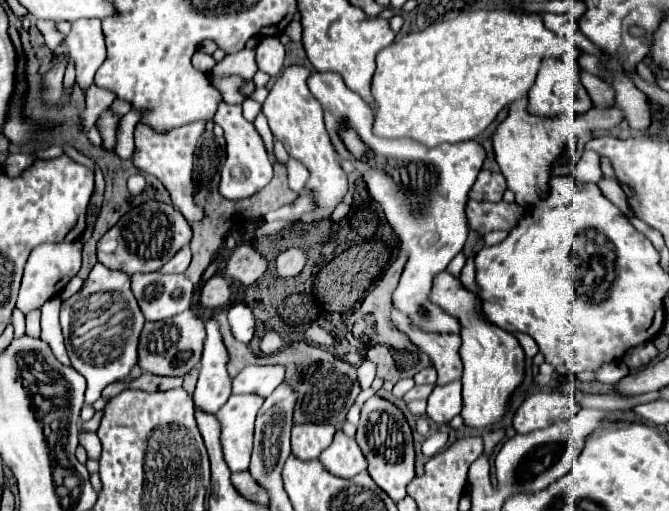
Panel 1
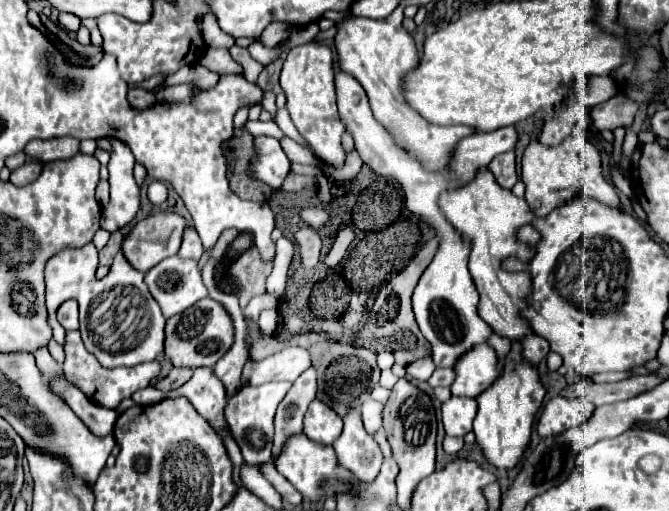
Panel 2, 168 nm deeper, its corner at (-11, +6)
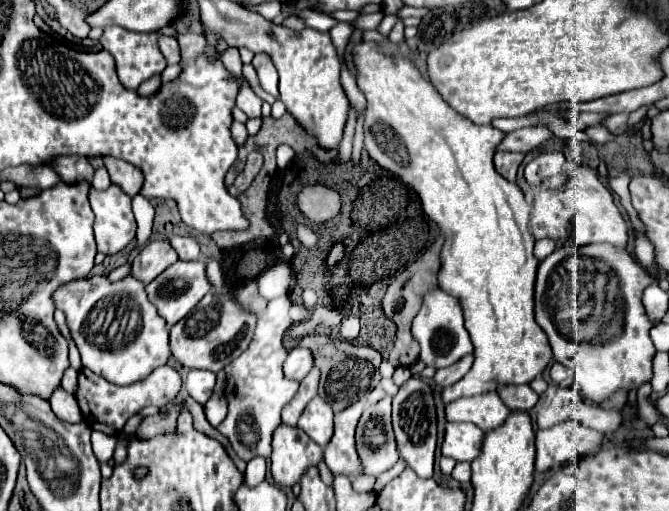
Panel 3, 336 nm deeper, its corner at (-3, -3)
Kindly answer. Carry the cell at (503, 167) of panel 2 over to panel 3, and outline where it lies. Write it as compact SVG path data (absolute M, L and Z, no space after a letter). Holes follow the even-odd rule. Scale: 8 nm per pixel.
M496 153L494 155L494 169L508 181L516 181L518 165L522 163L524 153Z

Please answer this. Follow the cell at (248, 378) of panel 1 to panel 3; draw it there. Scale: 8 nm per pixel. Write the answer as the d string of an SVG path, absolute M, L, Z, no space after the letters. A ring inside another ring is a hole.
M294 347L292 351L288 351L288 359L284 361L284 377L300 381L302 377L308 375L310 369L312 369L312 355L308 349Z

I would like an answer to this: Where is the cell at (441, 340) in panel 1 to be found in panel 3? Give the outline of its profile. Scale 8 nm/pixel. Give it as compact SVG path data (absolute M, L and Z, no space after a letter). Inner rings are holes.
M480 393L476 397L460 397L446 405L448 421L470 421L480 429L494 429L502 425L510 409L502 403L498 393Z

